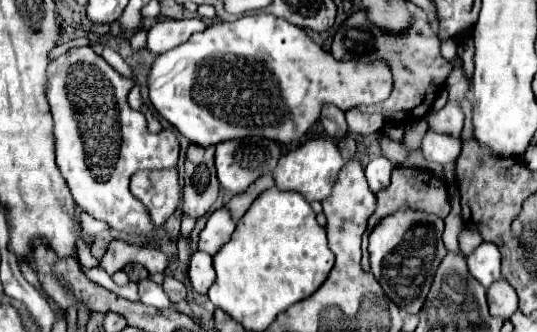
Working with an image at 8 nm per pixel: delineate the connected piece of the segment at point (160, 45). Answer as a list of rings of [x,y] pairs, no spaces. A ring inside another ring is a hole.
[[[201,18],[189,20],[163,20],[157,22],[147,32],[147,50],[153,54],[163,54],[179,44],[183,44],[191,34],[205,30],[205,22]]]

